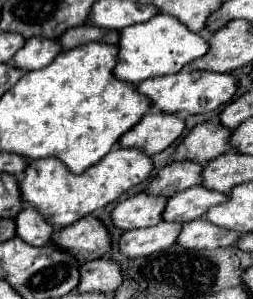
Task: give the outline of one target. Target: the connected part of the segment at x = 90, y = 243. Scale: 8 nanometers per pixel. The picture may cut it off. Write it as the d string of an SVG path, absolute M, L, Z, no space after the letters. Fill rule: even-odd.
M85 215L73 225L53 233L53 243L77 255L79 263L103 257L111 249L111 241L111 231L103 225L101 219L93 215Z

